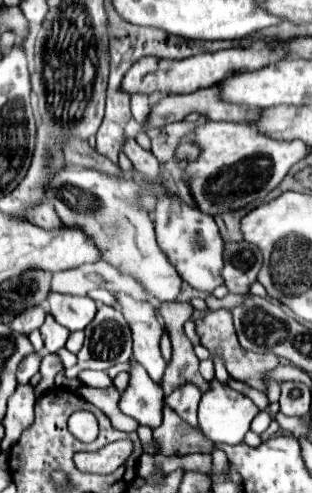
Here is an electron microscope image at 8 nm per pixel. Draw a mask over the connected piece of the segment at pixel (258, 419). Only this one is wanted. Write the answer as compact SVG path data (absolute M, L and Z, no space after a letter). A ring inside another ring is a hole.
M260 411L256 417L254 417L254 421L252 421L252 431L256 431L258 435L262 433L262 431L266 431L268 429L268 425L270 425L270 415L268 415L268 411Z

